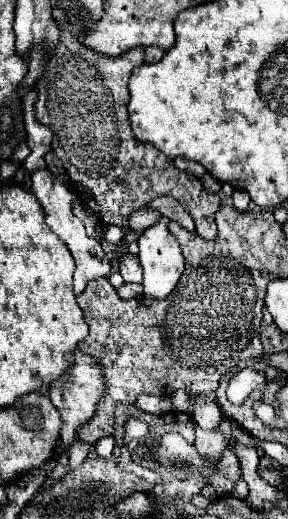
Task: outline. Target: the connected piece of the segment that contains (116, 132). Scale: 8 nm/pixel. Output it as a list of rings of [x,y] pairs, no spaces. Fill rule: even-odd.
[[[67,24],[61,28],[59,44],[53,50],[53,56],[49,64],[45,66],[45,72],[37,80],[39,98],[35,102],[35,116],[43,126],[49,126],[53,132],[53,152],[63,162],[77,196],[85,198],[85,204],[91,208],[91,212],[103,222],[121,226],[125,232],[129,232],[127,218],[131,212],[145,208],[147,202],[151,202],[157,196],[173,196],[181,206],[191,214],[195,220],[195,232],[211,240],[217,232],[215,228],[215,210],[221,206],[221,198],[217,194],[207,194],[201,180],[181,172],[175,168],[173,160],[167,158],[163,152],[159,152],[155,146],[137,146],[137,140],[131,134],[129,120],[127,120],[127,80],[131,72],[145,62],[143,48],[133,48],[117,58],[107,58],[105,54],[97,54],[95,50],[89,50],[79,38],[85,34],[85,28],[77,28],[73,24]]]

